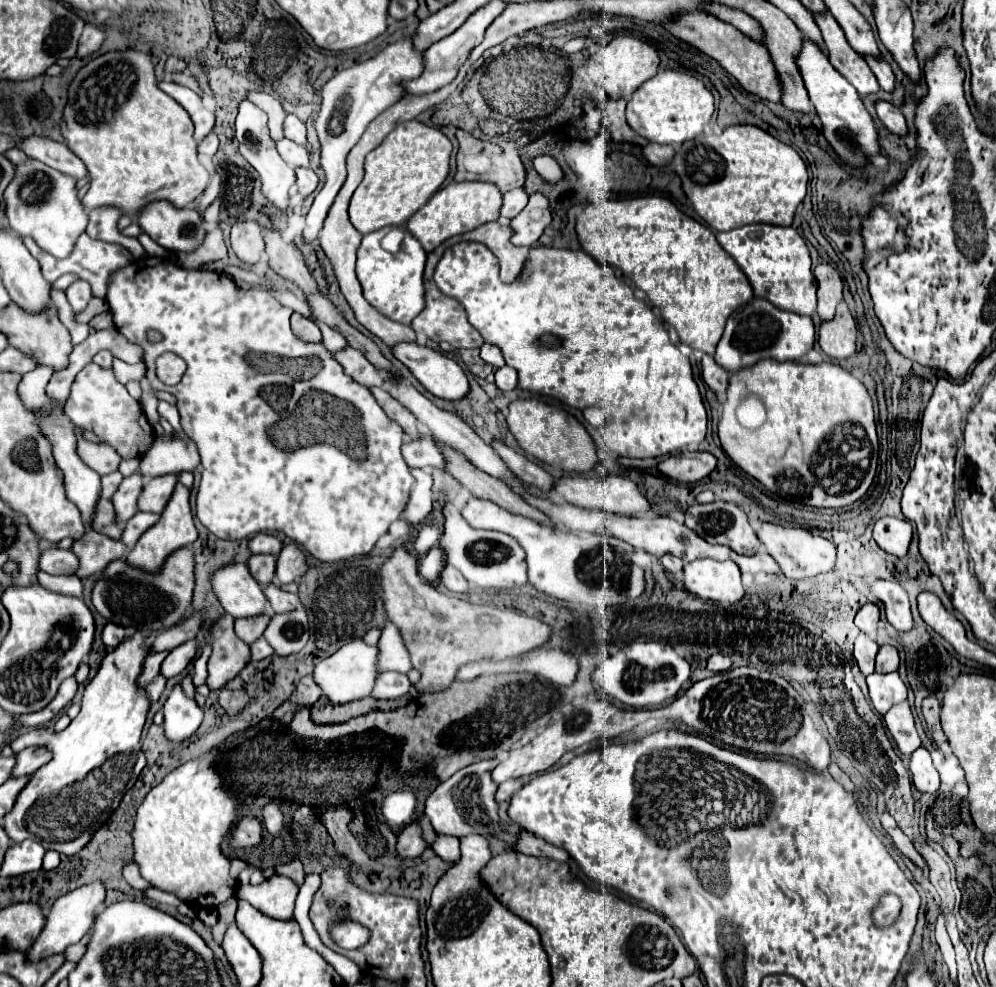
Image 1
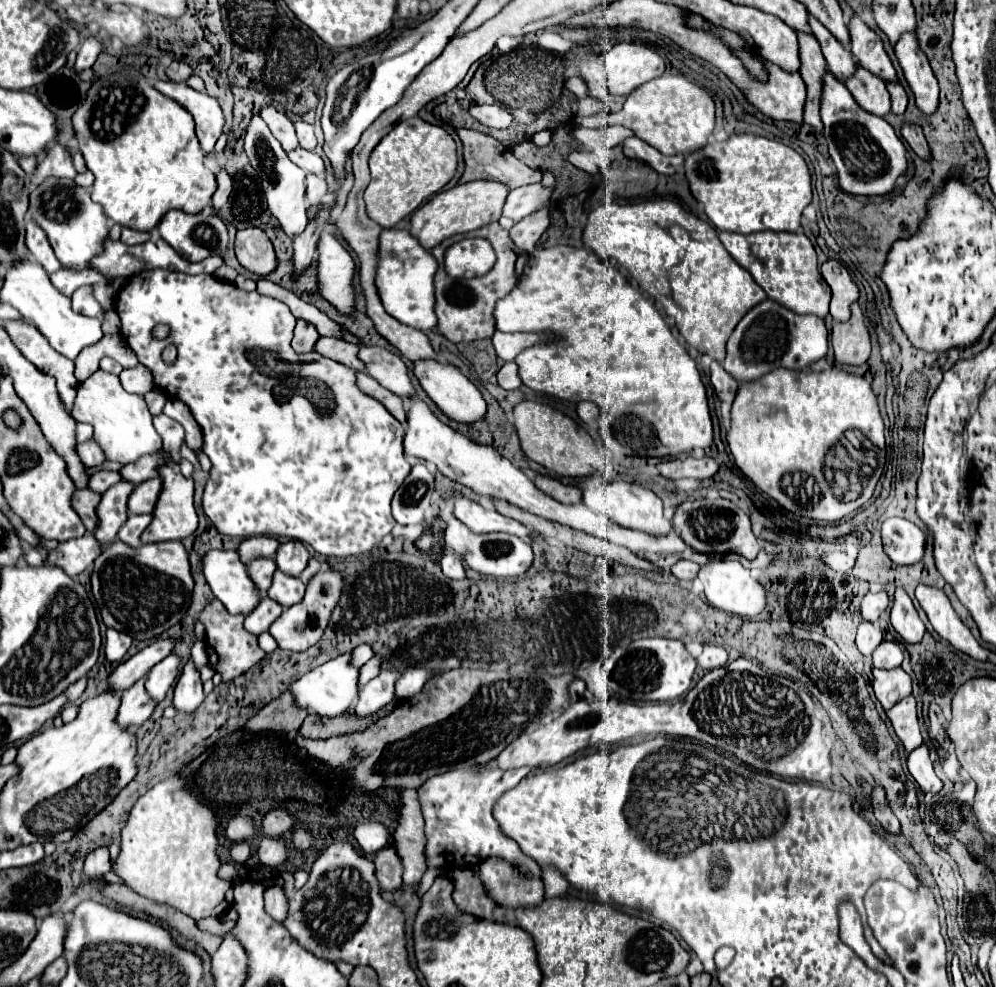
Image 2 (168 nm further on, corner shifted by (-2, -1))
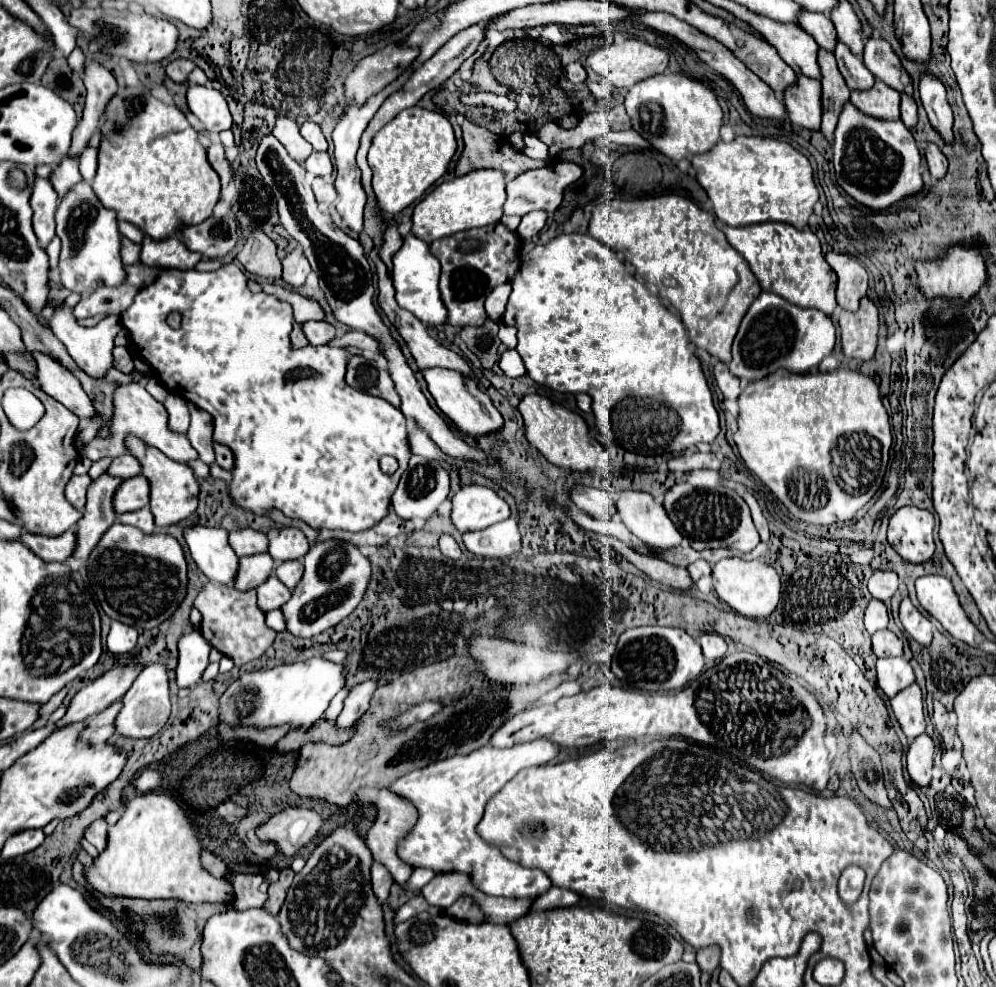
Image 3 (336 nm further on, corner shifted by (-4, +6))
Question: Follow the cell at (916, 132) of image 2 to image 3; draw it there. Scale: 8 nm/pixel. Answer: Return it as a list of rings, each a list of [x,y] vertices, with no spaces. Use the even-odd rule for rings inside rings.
[[[930,142],[926,146],[926,150],[924,150],[924,156],[926,156],[926,162],[928,162],[928,168],[930,168],[932,178],[942,178],[946,174],[946,170],[948,170],[948,160],[940,152],[940,148]]]

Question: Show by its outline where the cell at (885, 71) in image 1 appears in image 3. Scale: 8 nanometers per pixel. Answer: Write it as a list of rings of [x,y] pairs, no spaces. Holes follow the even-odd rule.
[[[902,94],[902,102],[900,102],[900,118],[902,122],[912,128],[916,124],[916,102],[912,96],[904,96]]]

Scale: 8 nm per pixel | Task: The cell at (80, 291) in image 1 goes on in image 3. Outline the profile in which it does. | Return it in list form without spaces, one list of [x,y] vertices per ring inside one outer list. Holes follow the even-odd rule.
[[[122,284],[118,288],[98,288],[92,296],[82,296],[82,300],[74,306],[76,318],[90,318],[96,314],[122,314],[136,296],[138,288],[130,284]]]

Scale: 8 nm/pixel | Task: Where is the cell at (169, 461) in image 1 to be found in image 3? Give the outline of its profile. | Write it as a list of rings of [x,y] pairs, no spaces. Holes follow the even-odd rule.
[[[130,454],[118,456],[114,458],[114,462],[108,468],[110,476],[118,476],[118,478],[132,478],[140,474],[140,462],[136,458],[132,458]]]

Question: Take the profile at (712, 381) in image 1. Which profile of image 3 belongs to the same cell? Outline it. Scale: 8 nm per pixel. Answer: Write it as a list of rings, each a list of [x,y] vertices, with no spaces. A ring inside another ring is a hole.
[[[718,362],[714,366],[714,378],[716,378],[716,384],[722,390],[724,398],[736,400],[740,396],[740,380],[736,376],[732,376],[732,372],[728,370],[728,366],[724,362]]]

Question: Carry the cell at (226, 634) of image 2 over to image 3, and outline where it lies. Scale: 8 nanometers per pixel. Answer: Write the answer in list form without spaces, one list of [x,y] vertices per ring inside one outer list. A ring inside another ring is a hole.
[[[208,582],[194,600],[194,606],[202,614],[202,636],[220,650],[224,656],[232,658],[236,666],[244,666],[258,660],[274,642],[276,632],[264,624],[264,614],[256,606],[256,590],[236,590],[232,586],[220,586]]]

